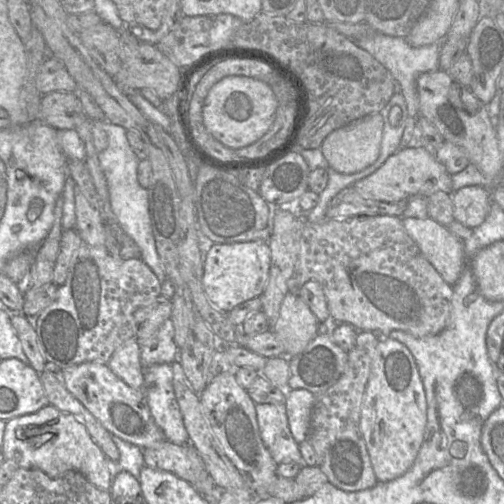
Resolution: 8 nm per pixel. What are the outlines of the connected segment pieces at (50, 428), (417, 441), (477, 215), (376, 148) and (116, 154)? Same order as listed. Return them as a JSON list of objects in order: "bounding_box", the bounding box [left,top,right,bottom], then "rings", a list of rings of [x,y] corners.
[{"bounding_box":[1,404,112,491],"rings":[[[48,404],[33,414],[8,420],[1,452],[5,460],[15,461],[19,468],[39,469],[52,478],[77,471],[97,488],[111,491],[112,477],[103,451],[79,419],[53,405]]]},{"bounding_box":[360,336,426,482],"rings":[[[380,336],[360,418],[360,430],[378,482],[394,480],[411,468],[423,443],[426,423],[426,395],[413,355],[401,342]]]},{"bounding_box":[451,186,492,229],"rings":[[[483,186],[462,187],[451,198],[454,220],[471,229],[484,222],[492,202],[491,190]]]},{"bounding_box":[320,113,383,174],"rings":[[[374,113],[332,131],[320,146],[330,168],[342,174],[354,174],[372,165],[380,154],[383,125],[382,115]]]},{"bounding_box":[98,121,167,284],"rings":[[[106,121],[104,129],[108,137],[108,145],[98,153],[98,160],[107,181],[111,212],[115,221],[138,246],[140,259],[152,270],[160,284],[163,284],[167,276],[156,251],[149,215],[148,192],[139,184],[137,178],[140,160],[128,142],[125,128]]]}]

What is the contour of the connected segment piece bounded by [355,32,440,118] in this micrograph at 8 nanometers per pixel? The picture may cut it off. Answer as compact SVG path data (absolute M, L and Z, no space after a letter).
M373 32L355 42L361 49L370 53L373 58L381 63L399 83L401 94L405 99L408 117L417 118L420 116L416 79L422 73L439 69L440 43L413 47L405 38L388 36L380 32Z

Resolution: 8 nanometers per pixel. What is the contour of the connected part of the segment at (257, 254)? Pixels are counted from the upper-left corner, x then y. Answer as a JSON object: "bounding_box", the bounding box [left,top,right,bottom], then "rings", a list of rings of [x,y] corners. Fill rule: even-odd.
{"bounding_box":[203,241,271,313],"rings":[[[267,241],[214,244],[204,260],[203,287],[210,303],[228,313],[250,299],[261,297],[266,286],[271,263]]]}

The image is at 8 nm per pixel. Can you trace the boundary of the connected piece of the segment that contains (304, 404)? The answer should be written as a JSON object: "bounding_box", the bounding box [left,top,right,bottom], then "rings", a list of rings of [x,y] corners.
{"bounding_box":[286,389,316,444],"rings":[[[286,389],[288,425],[297,444],[308,438],[315,402],[316,396],[306,389]]]}

